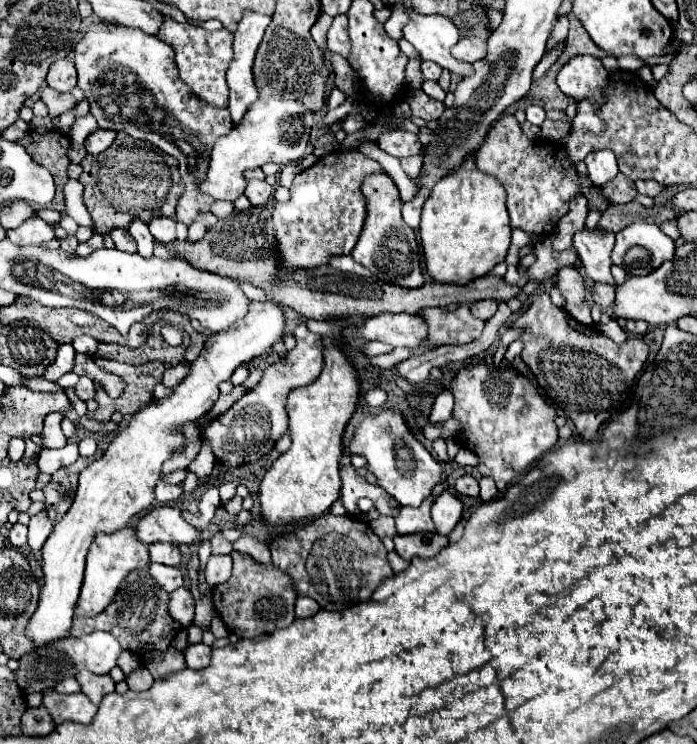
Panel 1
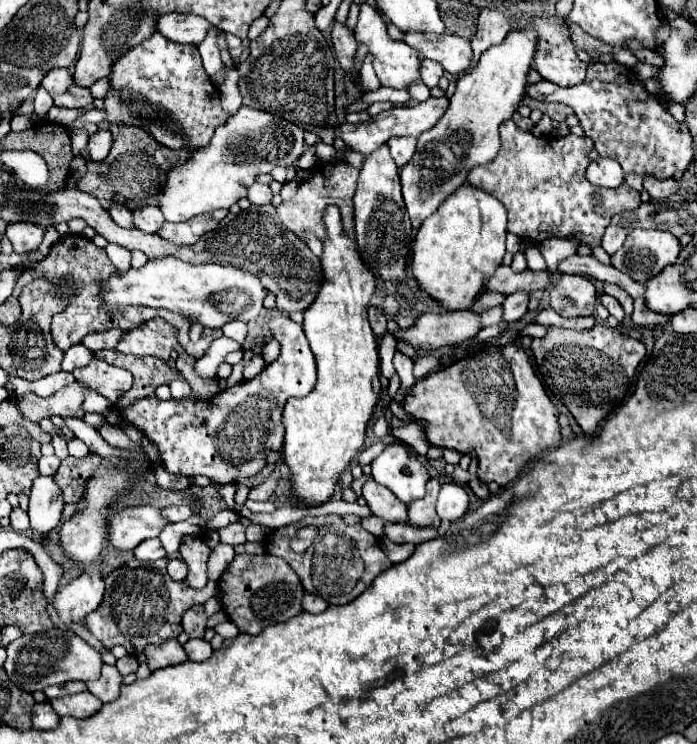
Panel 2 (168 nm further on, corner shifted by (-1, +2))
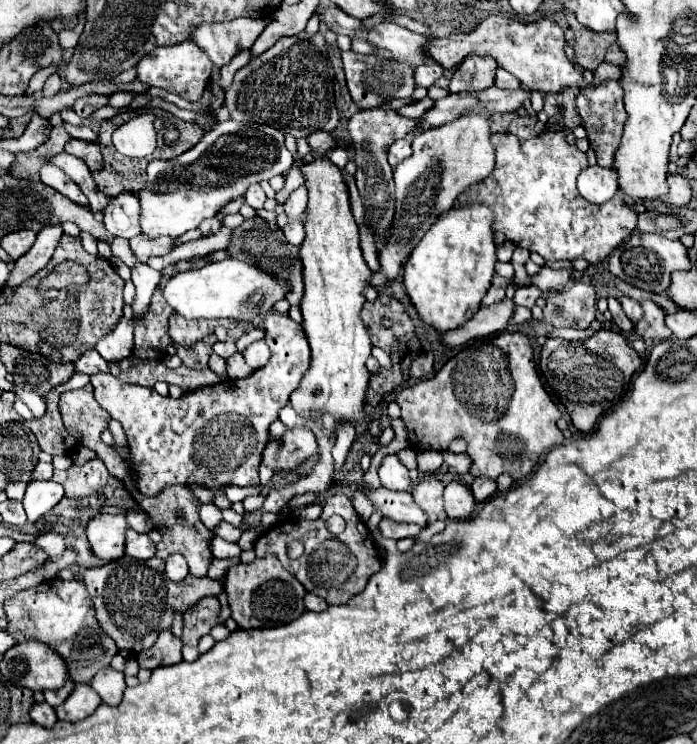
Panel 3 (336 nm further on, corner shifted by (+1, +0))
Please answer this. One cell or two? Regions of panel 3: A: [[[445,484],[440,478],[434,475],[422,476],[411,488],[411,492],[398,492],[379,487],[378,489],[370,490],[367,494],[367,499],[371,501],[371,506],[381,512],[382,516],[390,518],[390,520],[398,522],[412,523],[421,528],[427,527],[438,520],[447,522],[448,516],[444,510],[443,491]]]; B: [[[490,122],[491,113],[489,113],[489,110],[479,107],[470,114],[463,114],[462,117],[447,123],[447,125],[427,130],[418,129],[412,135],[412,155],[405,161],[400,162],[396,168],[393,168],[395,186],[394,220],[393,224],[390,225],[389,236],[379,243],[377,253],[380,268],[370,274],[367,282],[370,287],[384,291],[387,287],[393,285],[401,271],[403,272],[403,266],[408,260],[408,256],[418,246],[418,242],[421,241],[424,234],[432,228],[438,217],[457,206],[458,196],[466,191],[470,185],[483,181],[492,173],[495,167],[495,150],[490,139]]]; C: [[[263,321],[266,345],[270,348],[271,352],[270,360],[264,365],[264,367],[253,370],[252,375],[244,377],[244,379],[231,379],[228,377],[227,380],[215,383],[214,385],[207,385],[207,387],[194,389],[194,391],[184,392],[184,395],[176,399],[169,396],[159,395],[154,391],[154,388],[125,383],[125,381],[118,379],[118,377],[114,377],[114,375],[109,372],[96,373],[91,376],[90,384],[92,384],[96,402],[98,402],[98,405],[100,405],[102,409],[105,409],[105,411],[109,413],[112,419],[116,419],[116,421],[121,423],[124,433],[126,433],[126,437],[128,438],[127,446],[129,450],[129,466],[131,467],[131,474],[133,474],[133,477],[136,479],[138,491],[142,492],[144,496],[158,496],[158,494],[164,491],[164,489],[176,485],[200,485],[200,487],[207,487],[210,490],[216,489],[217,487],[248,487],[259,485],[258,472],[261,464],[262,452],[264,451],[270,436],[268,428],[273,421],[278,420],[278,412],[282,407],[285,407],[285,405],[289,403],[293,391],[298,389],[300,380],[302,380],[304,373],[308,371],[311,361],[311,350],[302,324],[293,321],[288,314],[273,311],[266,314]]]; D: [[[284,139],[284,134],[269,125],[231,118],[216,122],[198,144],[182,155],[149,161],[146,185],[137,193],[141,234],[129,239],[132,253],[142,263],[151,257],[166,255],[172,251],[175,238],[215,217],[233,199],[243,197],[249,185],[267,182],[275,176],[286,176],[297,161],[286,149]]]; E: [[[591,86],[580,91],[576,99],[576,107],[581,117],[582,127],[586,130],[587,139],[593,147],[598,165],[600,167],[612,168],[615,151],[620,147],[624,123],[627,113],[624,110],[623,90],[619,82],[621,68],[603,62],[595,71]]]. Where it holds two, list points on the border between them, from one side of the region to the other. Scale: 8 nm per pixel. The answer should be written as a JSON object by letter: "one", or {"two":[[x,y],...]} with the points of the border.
{"A":{"two":[[411,492],[413,500],[425,513],[429,523]]},"B":"one","C":"one","D":{"two":[[140,234],[149,238],[157,236],[174,238]]},"E":{"two":[[618,80],[606,80],[595,86],[590,86]]}}

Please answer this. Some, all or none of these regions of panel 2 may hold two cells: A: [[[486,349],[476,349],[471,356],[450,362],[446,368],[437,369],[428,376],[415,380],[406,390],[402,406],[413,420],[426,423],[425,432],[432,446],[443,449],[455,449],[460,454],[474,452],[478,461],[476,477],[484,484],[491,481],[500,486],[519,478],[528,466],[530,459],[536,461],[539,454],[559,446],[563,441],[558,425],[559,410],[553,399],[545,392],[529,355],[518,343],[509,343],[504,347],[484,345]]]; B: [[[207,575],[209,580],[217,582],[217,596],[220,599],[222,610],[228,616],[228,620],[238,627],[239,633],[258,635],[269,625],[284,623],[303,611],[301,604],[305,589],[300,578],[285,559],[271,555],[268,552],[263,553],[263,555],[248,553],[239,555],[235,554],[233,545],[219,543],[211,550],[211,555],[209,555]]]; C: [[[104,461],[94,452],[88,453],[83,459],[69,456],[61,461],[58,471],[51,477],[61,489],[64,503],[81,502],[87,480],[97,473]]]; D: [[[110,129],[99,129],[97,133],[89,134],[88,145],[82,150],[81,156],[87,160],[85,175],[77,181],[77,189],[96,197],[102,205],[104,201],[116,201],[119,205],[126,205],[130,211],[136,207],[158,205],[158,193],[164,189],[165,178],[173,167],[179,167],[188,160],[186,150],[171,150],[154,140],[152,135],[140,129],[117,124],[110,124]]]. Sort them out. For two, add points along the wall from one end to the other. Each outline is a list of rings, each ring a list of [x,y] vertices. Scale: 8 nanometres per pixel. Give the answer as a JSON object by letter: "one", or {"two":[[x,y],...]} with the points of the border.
{"A":"one","B":{"two":[[235,554],[220,575],[218,581]]},"C":"one","D":{"two":[[109,129],[112,143],[106,156],[101,160],[87,161]]}}

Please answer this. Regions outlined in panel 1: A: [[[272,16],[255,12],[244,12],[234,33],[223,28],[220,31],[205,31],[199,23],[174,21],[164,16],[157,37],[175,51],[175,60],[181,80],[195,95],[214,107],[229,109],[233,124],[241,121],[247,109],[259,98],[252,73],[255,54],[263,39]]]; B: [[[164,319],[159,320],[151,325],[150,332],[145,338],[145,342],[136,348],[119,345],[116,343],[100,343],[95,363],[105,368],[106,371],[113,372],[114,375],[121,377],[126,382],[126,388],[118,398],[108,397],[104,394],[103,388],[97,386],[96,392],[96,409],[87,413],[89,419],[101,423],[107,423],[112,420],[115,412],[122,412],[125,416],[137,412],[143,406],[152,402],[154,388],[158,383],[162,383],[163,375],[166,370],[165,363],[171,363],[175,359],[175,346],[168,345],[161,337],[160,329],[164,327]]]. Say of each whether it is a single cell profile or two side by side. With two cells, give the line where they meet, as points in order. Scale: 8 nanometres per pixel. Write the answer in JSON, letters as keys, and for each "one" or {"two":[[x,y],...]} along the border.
{"A":{"two":[[233,33],[231,42],[232,57],[225,71],[228,88],[228,107]]},"B":{"two":[[96,356],[129,364],[140,364],[155,359],[161,360],[164,363]]}}

